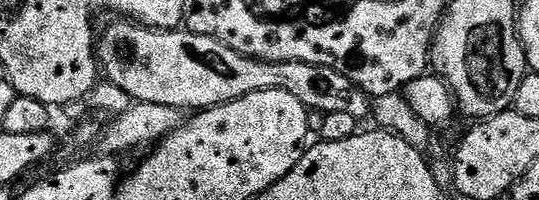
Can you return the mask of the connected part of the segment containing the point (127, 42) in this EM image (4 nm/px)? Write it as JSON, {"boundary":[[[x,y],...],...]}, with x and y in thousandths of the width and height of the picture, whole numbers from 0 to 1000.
{"boundary":[[[212,100],[219,110],[204,110],[178,190],[178,265],[182,280],[182,320],[187,365],[193,375],[195,405],[215,420],[215,440],[230,440],[230,460],[237,460],[237,480],[249,510],[273,510],[275,520],[304,520],[317,530],[340,560],[373,560],[388,550],[393,530],[406,530],[417,510],[438,500],[445,480],[460,480],[468,460],[490,460],[492,450],[518,450],[519,460],[534,460],[534,480],[549,480],[549,500],[557,500],[557,520],[564,520],[570,550],[588,560],[592,575],[603,580],[616,560],[640,560],[651,580],[660,580],[666,600],[679,600],[690,570],[690,495],[685,470],[675,465],[672,445],[653,400],[646,400],[646,380],[638,380],[631,360],[623,360],[607,330],[588,330],[586,320],[564,320],[562,310],[486,310],[479,290],[462,290],[445,260],[438,260],[430,240],[423,240],[416,220],[408,220],[399,190],[386,180],[371,180],[356,170],[343,140],[328,150],[280,150],[275,130],[265,130],[247,100]]]}

